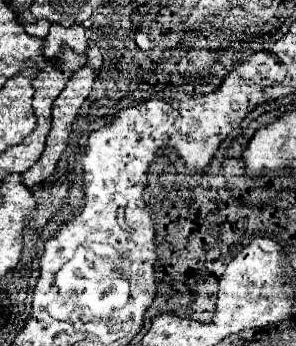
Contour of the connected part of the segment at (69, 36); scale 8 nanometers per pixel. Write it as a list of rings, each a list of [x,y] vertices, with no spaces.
[[[51,24],[51,30],[45,38],[43,54],[46,57],[56,57],[63,48],[71,48],[75,54],[85,54],[89,48],[89,36],[83,26],[63,28],[59,24]]]

